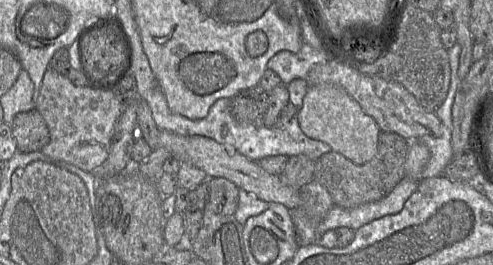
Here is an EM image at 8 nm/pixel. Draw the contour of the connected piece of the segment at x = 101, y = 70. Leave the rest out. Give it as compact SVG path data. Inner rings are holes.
M114 25L88 32L79 44L80 61L93 80L109 83L119 76L125 65L126 53Z

